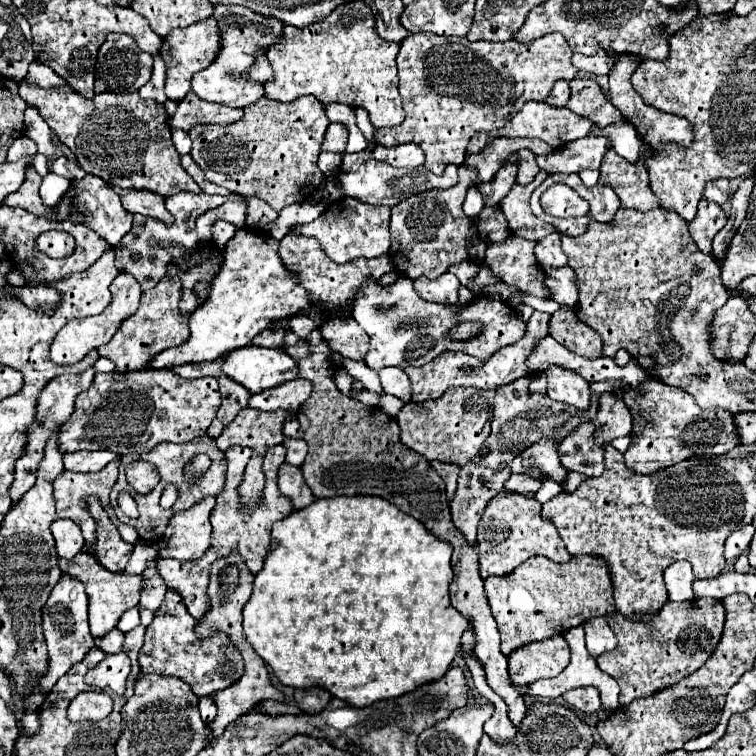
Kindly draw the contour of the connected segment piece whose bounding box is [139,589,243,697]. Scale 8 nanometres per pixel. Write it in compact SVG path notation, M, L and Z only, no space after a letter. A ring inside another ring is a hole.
M169 589L159 611L155 613L153 623L147 627L145 645L139 653L141 673L159 673L159 675L175 675L189 683L197 697L211 695L219 689L229 687L243 675L243 659L231 645L229 637L223 635L223 645L213 645L213 637L199 639L193 633L195 619L187 613L183 599L177 591Z

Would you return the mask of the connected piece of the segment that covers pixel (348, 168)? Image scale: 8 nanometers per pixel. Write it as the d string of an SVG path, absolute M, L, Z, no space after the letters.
M355 109L355 121L357 121L357 127L361 129L361 133L367 137L369 141L369 149L361 151L361 153L353 153L353 155L343 155L343 163L341 163L341 171L337 175L337 181L343 185L343 191L347 197L355 197L363 203L371 203L371 205L387 205L387 207L393 207L397 205L399 201L405 201L409 195L415 195L415 193L421 193L421 191L427 191L427 189L445 189L445 187L452 187L458 182L458 167L453 164L449 164L443 177L437 177L433 173L427 173L423 167L415 167L415 169L397 169L397 167L391 167L383 161L375 161L371 157L371 149L375 145L373 141L373 131L375 127L371 125L369 117L367 117L367 111L365 109Z

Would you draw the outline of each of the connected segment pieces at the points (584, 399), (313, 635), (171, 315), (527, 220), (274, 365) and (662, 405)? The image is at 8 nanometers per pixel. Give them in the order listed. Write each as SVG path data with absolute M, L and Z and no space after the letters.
M551 365L545 371L547 377L547 395L555 401L569 403L577 409L589 407L589 383L579 377L579 373L571 373L569 369L561 369L559 365Z
M341 495L341 497L315 499L309 507L293 511L289 517L285 517L273 525L271 553L267 555L263 569L255 575L253 595L243 607L243 631L245 631L247 643L273 669L273 673L279 677L279 681L283 685L291 685L291 687L299 687L299 689L323 687L333 697L339 697L353 707L367 707L375 701L399 697L401 693L409 693L421 683L443 677L443 673L449 669L455 653L459 651L461 635L469 625L469 621L449 603L449 583L453 581L451 553L453 553L451 543L435 537L433 533L427 533L427 529L421 521L415 521L415 517L403 513L395 503L383 501L383 497L367 497L367 495L345 497L345 495Z
M161 279L153 289L141 295L141 305L135 311L135 315L127 317L127 321L123 321L123 325L113 335L113 339L107 345L99 347L99 355L111 359L119 373L127 373L127 371L147 369L147 361L151 361L151 357L159 355L163 349L169 349L187 341L189 317L179 313L179 307L177 307L179 297L181 297L179 281Z
M539 171L535 175L535 181L531 181L529 185L515 183L511 187L511 193L499 203L499 209L503 211L513 235L525 237L531 241L539 241L555 231L553 225L537 219L529 209L529 197L535 191L535 187L539 187L545 181L545 177L547 177L547 173Z
M247 345L243 349L231 351L225 357L223 373L247 387L251 393L259 393L299 377L297 363L283 353L283 349L259 345Z
M645 381L639 391L623 395L633 415L631 445L625 451L625 465L639 475L651 475L679 461L701 455L723 455L739 445L733 415L725 409L701 409L689 393L661 381Z

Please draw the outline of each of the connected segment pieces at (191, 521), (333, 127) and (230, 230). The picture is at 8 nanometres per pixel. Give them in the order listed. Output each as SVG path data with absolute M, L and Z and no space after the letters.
M203 497L201 503L195 503L191 509L187 511L179 511L171 517L163 537L159 539L159 557L173 557L179 561L195 561L199 557L203 557L203 553L209 547L209 539L211 539L211 509L215 507L215 497Z
M331 123L327 127L321 151L337 151L343 153L347 145L347 127L343 123Z
M217 221L211 231L213 231L213 241L215 241L215 245L223 249L223 247L227 245L227 241L235 235L235 225L231 225L231 223L227 223L227 221Z

